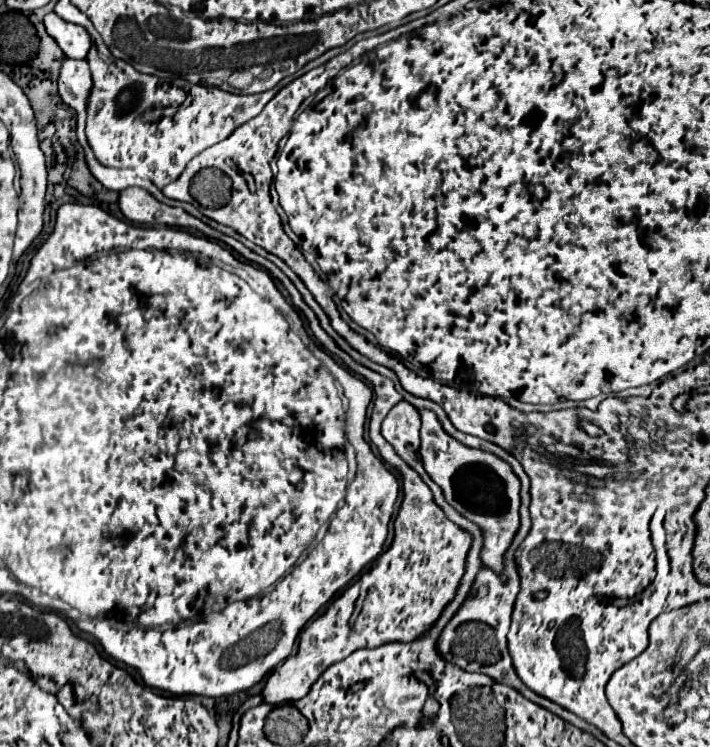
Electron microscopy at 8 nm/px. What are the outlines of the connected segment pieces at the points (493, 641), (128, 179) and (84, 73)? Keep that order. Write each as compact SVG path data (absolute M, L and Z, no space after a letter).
M523 477L521 479L521 527L519 527L519 533L515 535L513 539L513 547L507 555L505 555L505 573L503 575L493 575L493 571L481 571L477 575L477 585L479 585L479 591L481 595L471 595L463 607L459 609L459 613L447 623L447 627L443 629L441 637L439 637L439 643L437 643L437 651L441 653L443 659L449 661L449 651L451 651L451 661L455 665L459 665L461 669L465 671L473 671L473 673L485 673L489 675L491 679L499 681L499 683L505 683L513 689L517 689L523 697L529 697L533 703L545 707L547 711L555 713L557 717L569 721L571 725L575 725L577 729L581 731L589 731L593 725L585 723L583 719L579 719L577 715L565 711L563 707L559 707L557 703L545 699L545 697L539 697L537 693L533 693L515 673L513 669L513 663L511 663L511 657L509 657L509 651L507 651L507 631L509 631L509 623L511 623L511 611L513 611L513 603L515 603L515 597L517 597L517 591L519 591L519 575L517 575L517 563L515 563L515 551L519 547L519 543L525 539L525 535L529 533L529 527L531 527L531 517L529 517L529 477Z
M83 147L83 149L85 149L85 159L87 159L87 165L89 165L93 177L95 177L97 181L101 181L107 189L111 189L111 191L123 191L123 189L127 189L127 187L137 185L137 187L149 191L151 195L155 195L161 203L165 203L165 205L177 205L177 201L167 199L147 177L137 175L133 169L107 169L105 165L97 163L97 159L95 159L95 155L93 155L93 151L91 151L91 147Z
M65 59L59 75L59 95L65 105L77 111L77 127L85 129L87 119L87 99L93 89L93 77L87 61Z

